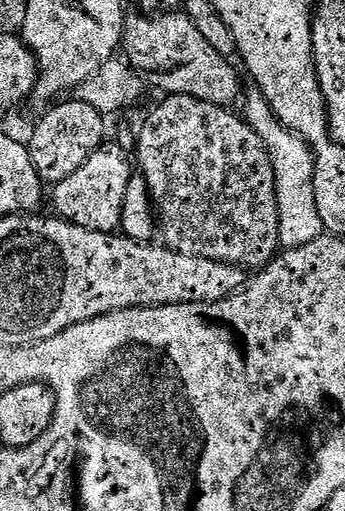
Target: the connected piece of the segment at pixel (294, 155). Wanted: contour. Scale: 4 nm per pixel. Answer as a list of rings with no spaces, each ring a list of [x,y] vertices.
[[[260,93],[246,98],[243,118],[251,130],[265,142],[269,156],[273,162],[275,185],[277,189],[277,208],[279,209],[280,246],[285,249],[311,245],[311,241],[326,234],[323,217],[319,217],[319,205],[315,197],[315,173],[317,160],[312,147],[298,137],[291,129],[287,129],[279,121],[268,100]]]

